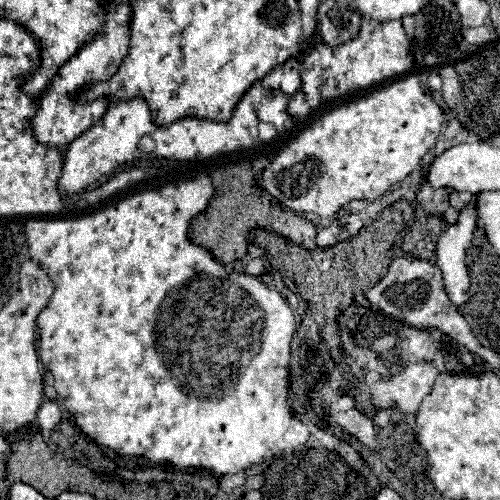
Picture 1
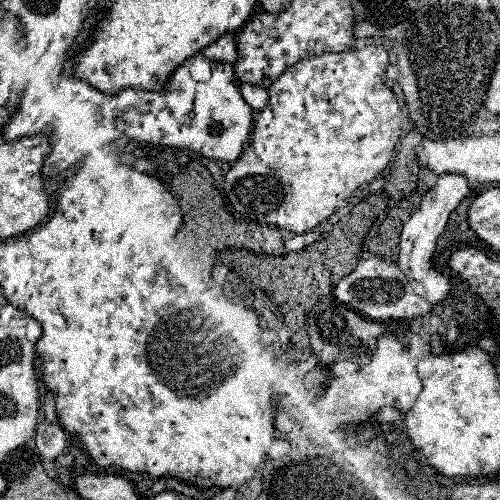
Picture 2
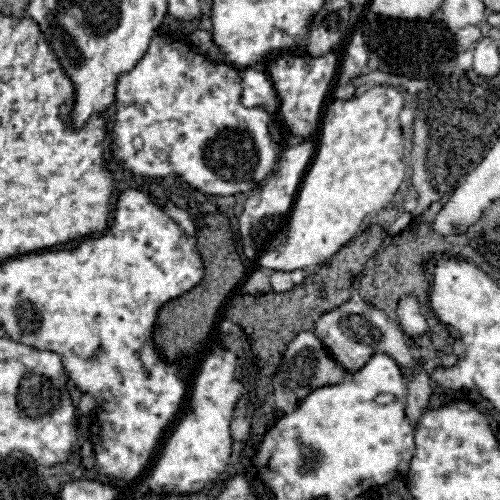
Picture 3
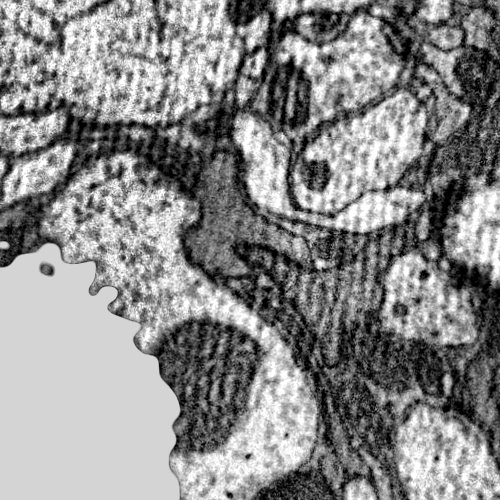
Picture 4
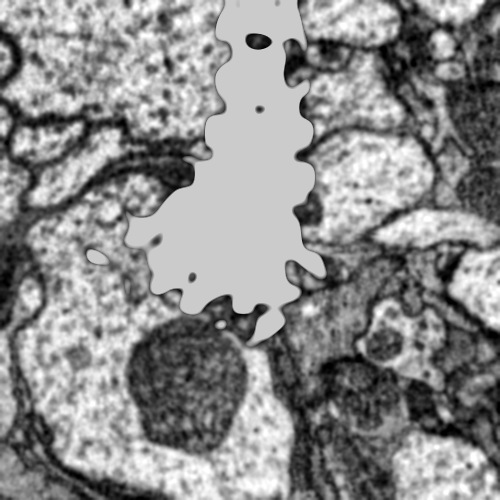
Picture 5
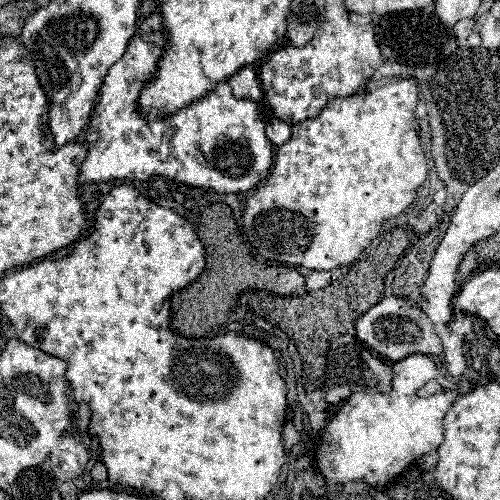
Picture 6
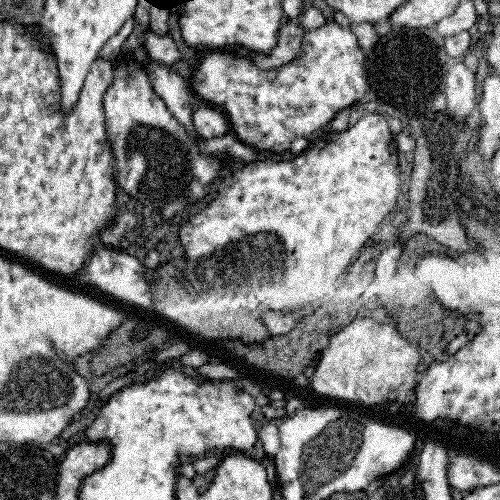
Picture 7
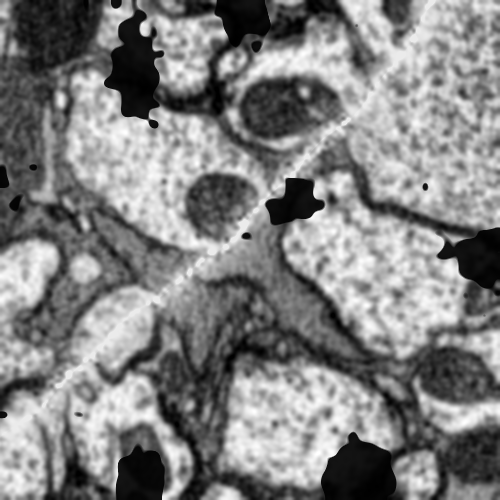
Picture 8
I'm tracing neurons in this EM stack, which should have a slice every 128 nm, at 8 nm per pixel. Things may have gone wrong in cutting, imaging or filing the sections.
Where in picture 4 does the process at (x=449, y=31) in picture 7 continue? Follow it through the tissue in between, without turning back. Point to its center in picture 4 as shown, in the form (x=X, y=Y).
(x=436, y=9)

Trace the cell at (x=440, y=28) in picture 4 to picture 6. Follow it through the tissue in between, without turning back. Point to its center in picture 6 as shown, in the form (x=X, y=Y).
(x=464, y=29)

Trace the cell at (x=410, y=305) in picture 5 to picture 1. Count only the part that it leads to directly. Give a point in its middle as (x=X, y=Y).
(x=421, y=242)

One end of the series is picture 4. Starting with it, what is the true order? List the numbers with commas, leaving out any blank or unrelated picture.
4, 5, 1, 2, 6, 3, 8, 7

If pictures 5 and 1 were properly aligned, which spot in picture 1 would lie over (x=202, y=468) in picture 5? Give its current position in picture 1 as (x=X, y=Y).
(x=225, y=427)

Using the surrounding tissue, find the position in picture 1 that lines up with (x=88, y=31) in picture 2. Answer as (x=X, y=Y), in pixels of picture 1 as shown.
(x=147, y=47)

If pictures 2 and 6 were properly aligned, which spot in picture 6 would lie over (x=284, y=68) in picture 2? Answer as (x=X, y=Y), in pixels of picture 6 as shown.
(x=311, y=102)

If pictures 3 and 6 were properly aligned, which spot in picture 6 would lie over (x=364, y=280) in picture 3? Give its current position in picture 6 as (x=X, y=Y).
(x=392, y=278)

